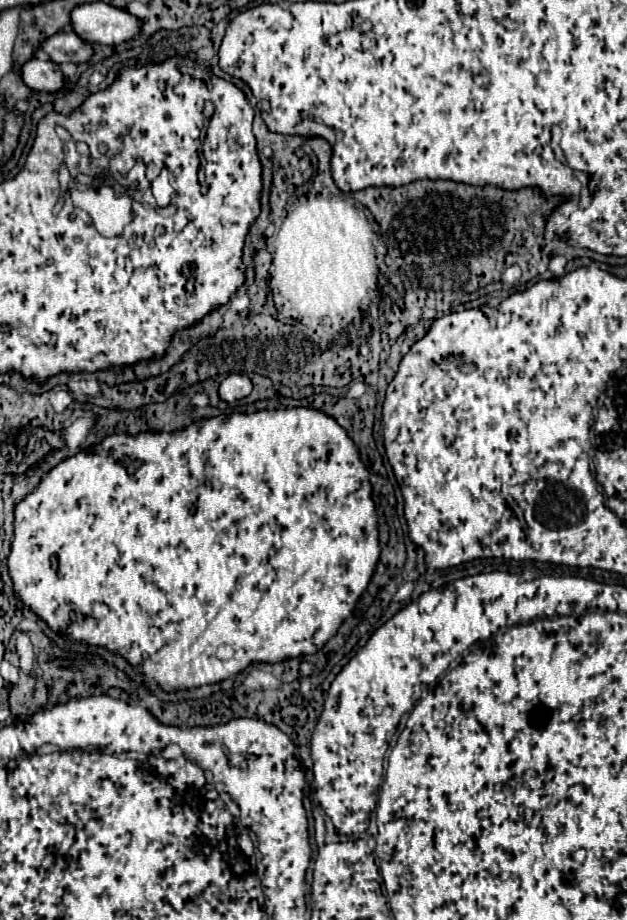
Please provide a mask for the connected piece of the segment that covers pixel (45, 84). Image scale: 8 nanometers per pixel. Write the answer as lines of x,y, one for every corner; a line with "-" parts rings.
31,58
23,66
23,80
31,90
57,92
63,86
65,76
55,62
41,60
41,58

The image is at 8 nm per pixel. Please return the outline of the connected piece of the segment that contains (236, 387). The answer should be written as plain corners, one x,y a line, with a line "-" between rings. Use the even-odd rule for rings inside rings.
229,374
219,388
219,396
225,402
245,398
251,392
251,380
245,374

